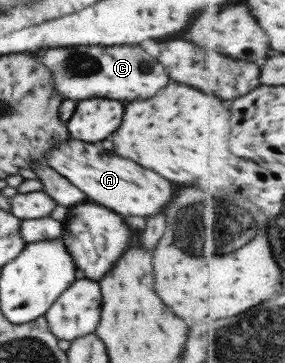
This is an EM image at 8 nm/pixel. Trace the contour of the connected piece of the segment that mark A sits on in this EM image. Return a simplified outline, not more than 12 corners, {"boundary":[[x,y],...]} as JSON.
{"boundary":[[94,144],[46,160],[120,216],[156,216],[174,182]]}

